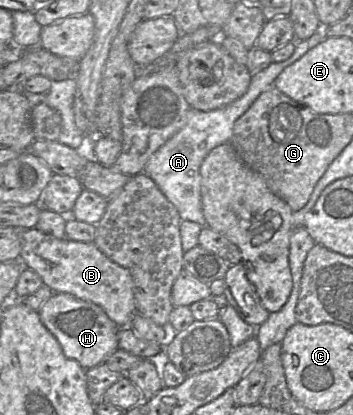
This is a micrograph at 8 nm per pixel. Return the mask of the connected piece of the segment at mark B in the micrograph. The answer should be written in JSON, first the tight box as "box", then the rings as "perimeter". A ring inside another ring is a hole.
{"box":[19,228,137,328],"perimeter":[[[36,228],[19,230],[19,237],[21,243],[20,263],[23,267],[36,272],[42,278],[44,285],[48,286],[54,293],[71,294],[100,306],[119,328],[131,327],[131,321],[137,314],[137,310],[133,279],[126,268],[107,258],[93,242],[78,242],[68,238],[57,239]]]}

